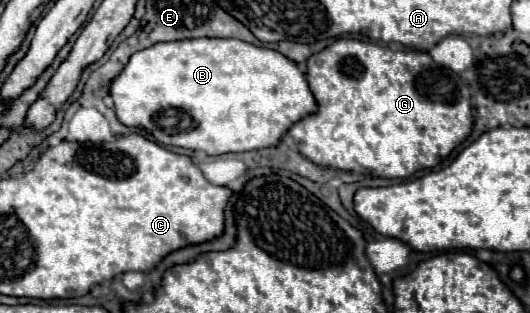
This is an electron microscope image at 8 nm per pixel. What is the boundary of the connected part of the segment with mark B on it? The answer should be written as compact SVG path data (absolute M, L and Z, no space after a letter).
M191 38L175 42L157 42L135 52L125 68L111 80L111 98L121 124L143 128L157 142L201 150L209 156L227 152L259 150L279 144L281 136L299 118L315 112L315 98L307 86L305 74L283 54L259 48L235 38Z

